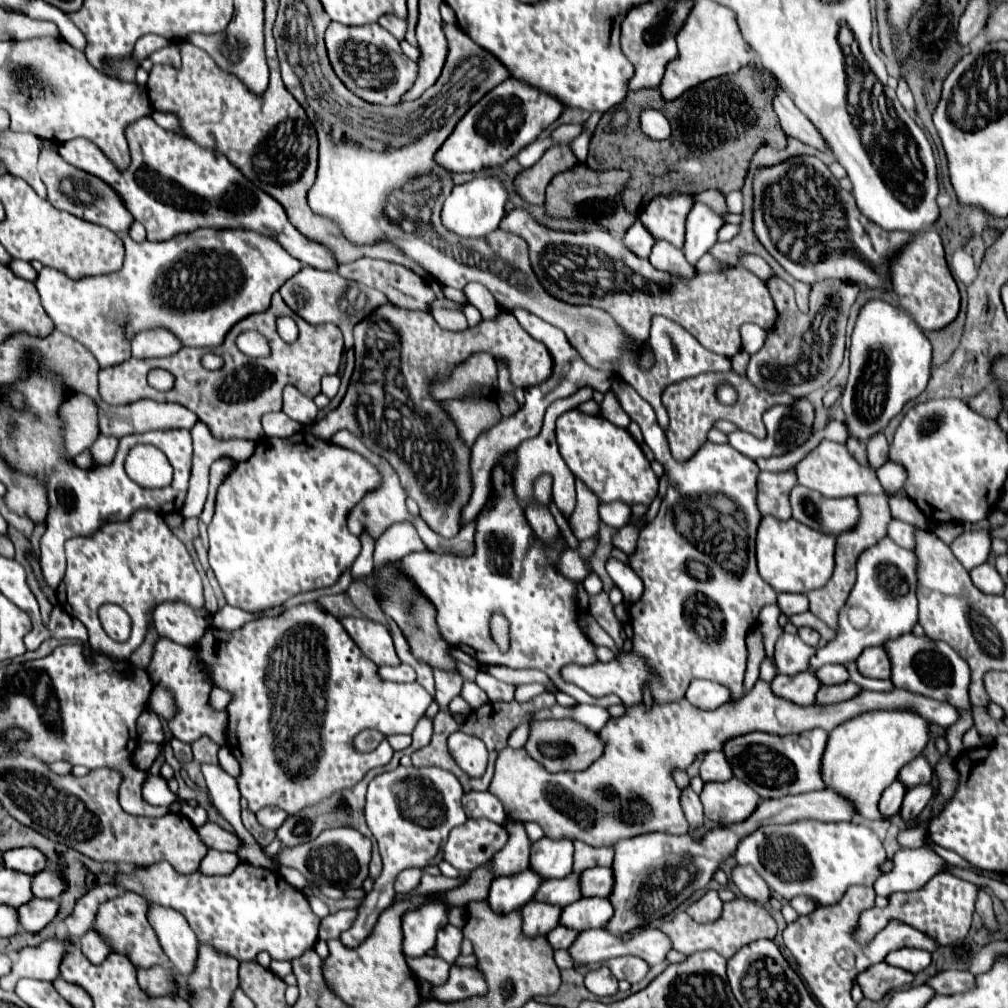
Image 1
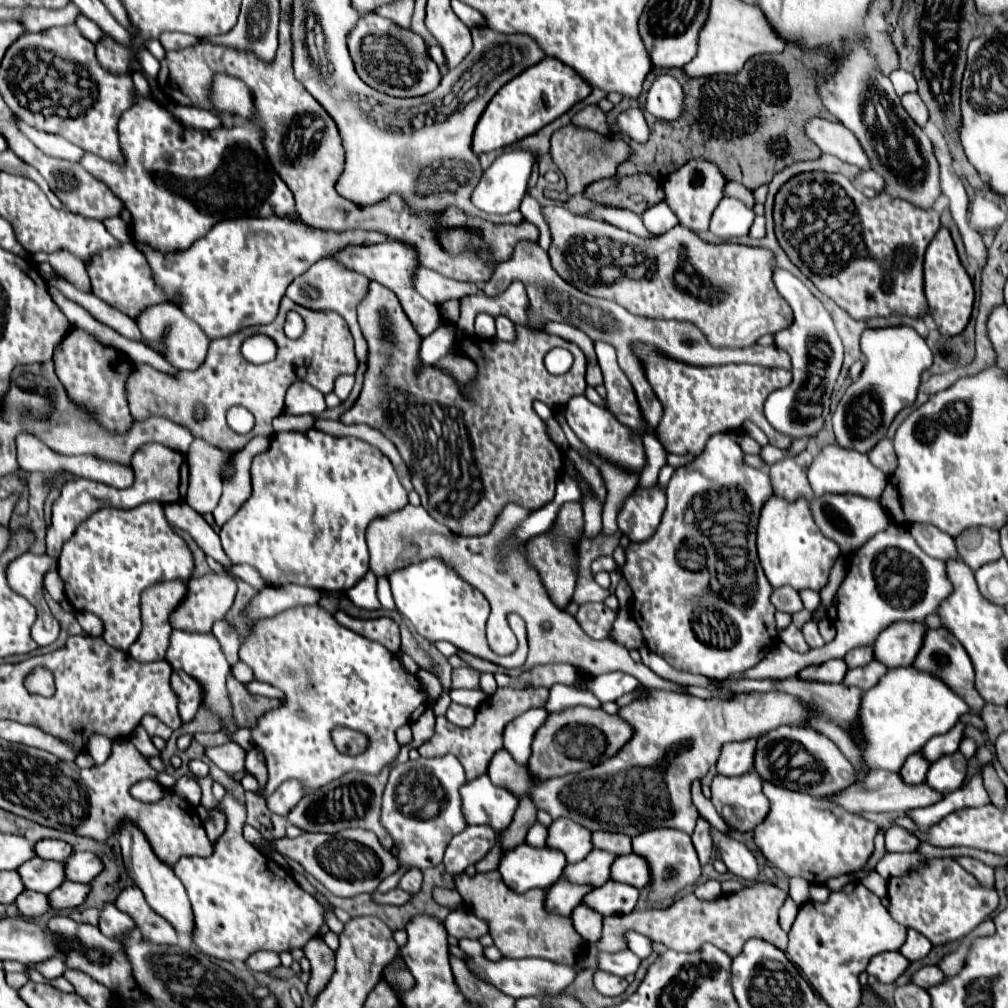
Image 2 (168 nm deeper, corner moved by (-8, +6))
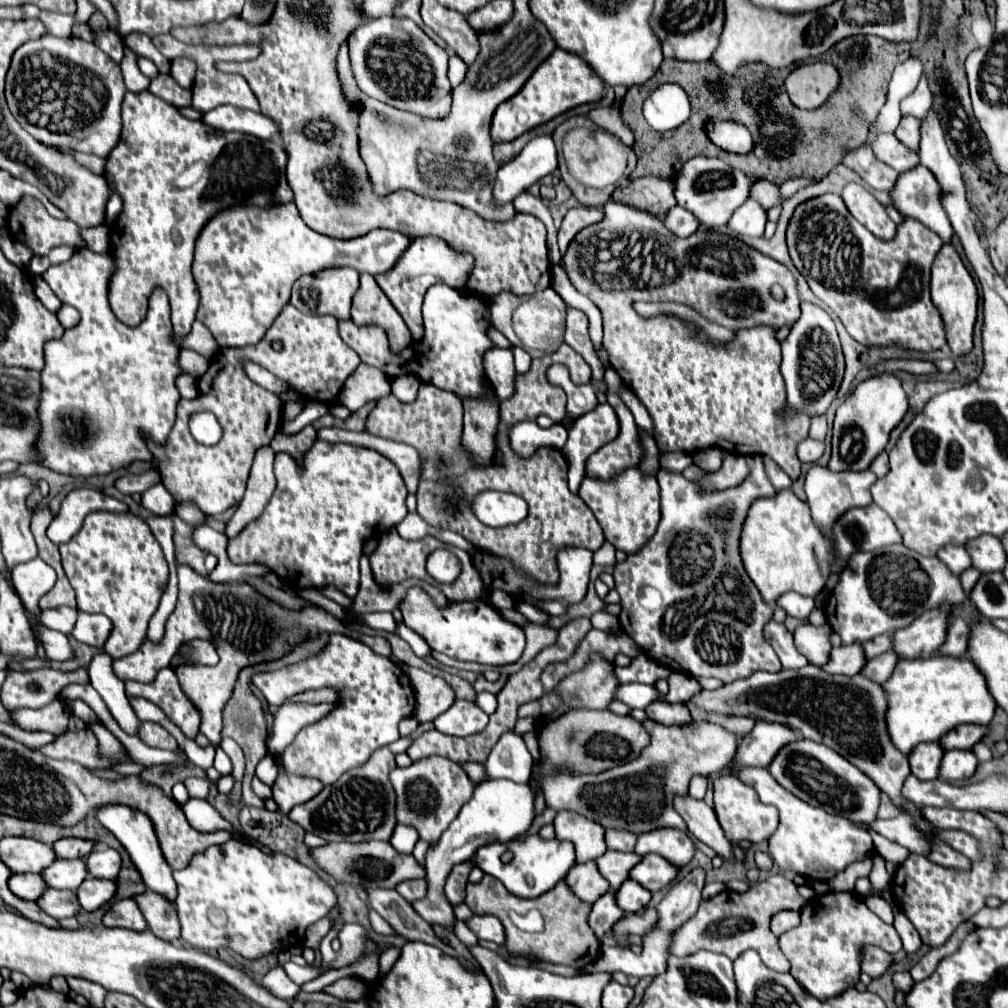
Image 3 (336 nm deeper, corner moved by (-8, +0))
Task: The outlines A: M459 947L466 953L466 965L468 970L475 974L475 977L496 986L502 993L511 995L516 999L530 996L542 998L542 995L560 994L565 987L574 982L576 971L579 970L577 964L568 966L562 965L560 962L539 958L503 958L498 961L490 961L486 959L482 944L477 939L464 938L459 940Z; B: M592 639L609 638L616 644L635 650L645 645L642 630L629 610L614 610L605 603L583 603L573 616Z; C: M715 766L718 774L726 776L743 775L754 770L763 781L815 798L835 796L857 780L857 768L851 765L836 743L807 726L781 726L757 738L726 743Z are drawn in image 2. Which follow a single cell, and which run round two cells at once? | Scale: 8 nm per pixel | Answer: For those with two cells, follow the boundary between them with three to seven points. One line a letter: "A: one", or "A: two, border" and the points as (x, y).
A: one
B: two, border (619, 610), (608, 631), (609, 637)
C: two, border (757, 738), (753, 752), (753, 769)

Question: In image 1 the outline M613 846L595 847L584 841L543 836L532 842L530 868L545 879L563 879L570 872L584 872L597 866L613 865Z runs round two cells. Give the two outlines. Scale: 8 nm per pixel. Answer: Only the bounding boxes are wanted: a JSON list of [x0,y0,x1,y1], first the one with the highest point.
[[530,836,575,879],[573,840,615,872]]

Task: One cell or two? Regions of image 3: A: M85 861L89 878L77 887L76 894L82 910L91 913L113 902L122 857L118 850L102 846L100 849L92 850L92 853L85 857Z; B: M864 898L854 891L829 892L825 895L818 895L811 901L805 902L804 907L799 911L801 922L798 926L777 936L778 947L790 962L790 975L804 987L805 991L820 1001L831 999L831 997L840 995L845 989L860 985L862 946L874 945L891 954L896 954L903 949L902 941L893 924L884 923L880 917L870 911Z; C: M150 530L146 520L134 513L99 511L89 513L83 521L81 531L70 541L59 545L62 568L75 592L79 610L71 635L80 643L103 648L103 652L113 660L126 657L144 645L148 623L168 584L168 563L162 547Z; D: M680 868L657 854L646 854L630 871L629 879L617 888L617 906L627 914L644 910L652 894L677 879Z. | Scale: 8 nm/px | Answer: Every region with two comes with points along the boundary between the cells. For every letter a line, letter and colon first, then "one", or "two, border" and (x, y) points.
A: two, border (89, 876), (113, 878), (116, 880)
B: one
C: two, border (79, 612), (101, 613), (111, 621), (111, 631), (104, 641), (103, 647)
D: two, border (629, 878), (639, 882), (652, 893)

